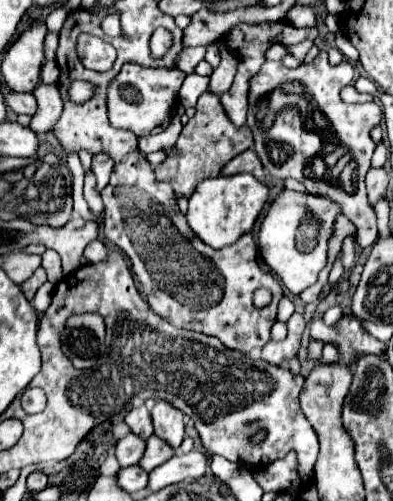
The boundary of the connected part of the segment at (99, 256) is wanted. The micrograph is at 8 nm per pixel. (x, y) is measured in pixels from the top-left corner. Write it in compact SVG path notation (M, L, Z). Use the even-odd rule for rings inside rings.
M95 241L95 251L85 251L83 255L85 255L85 259L87 259L89 263L99 263L99 261L105 259L107 249L105 249L105 245L103 245L101 241Z

